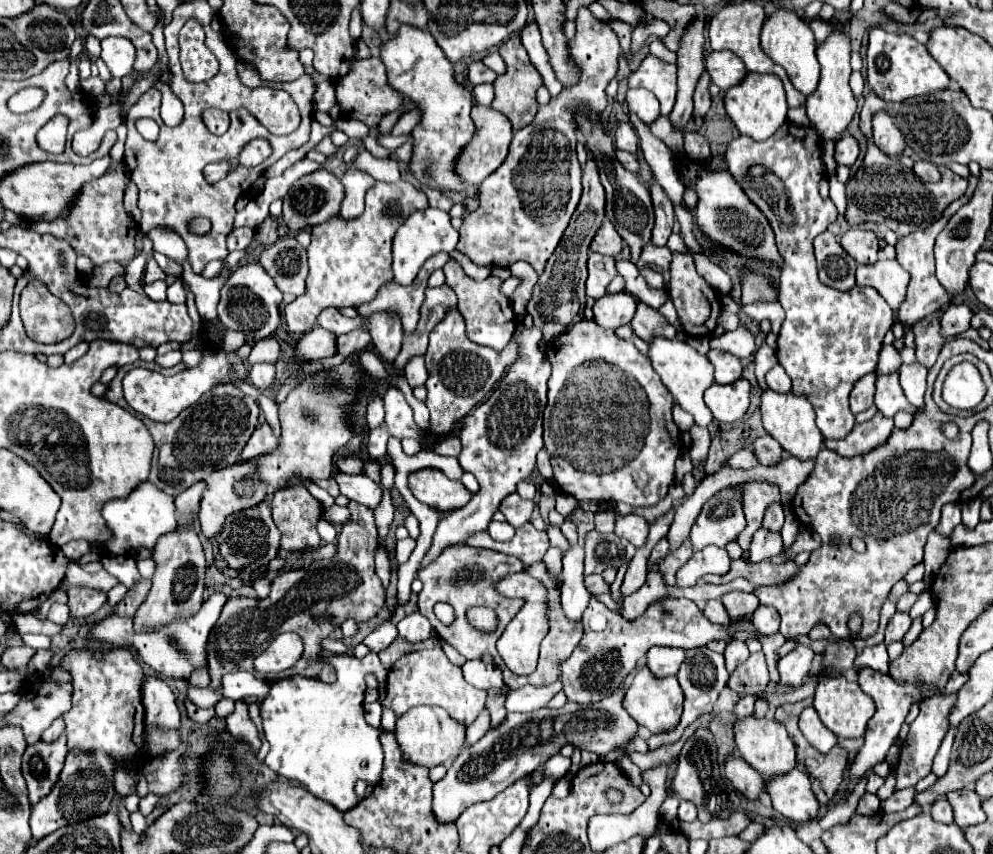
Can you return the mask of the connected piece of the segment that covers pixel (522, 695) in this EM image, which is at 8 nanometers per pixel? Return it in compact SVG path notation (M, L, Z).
M555 681L555 683L545 685L545 687L525 685L521 689L513 689L507 695L505 709L507 711L517 711L517 713L537 711L537 709L545 707L555 697L555 693L559 693L559 691L561 691L561 681Z

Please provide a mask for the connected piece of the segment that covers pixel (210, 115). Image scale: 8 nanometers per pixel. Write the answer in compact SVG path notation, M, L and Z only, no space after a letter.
M205 111L203 119L211 133L225 133L229 127L229 115L223 111Z

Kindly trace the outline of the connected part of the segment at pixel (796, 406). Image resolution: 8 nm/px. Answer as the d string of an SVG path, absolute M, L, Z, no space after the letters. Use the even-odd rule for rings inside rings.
M765 389L761 393L761 421L765 431L773 435L781 443L781 447L793 457L799 457L801 461L817 457L823 445L823 435L815 425L813 405L805 399L805 395L793 395L793 391L777 393L777 391Z

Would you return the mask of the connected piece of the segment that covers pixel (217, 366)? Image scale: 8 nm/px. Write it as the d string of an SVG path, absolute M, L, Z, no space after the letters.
M201 327L201 333L199 335L201 335L201 339L205 343L205 347L203 347L205 359L203 359L203 363L199 367L187 369L187 371L183 371L183 373L175 375L175 377L165 377L165 375L145 368L141 370L140 368L135 368L135 372L133 372L133 369L128 371L122 380L122 387L125 401L129 403L129 407L133 407L137 413L141 413L141 415L145 415L145 417L149 417L153 421L167 423L167 421L173 421L185 407L197 403L201 399L201 395L205 391L209 391L215 383L231 383L231 379L227 375L231 363L235 365L239 377L243 381L247 381L245 379L247 377L245 375L247 367L243 365L243 361L235 353L225 355L221 351L221 339L211 329Z

